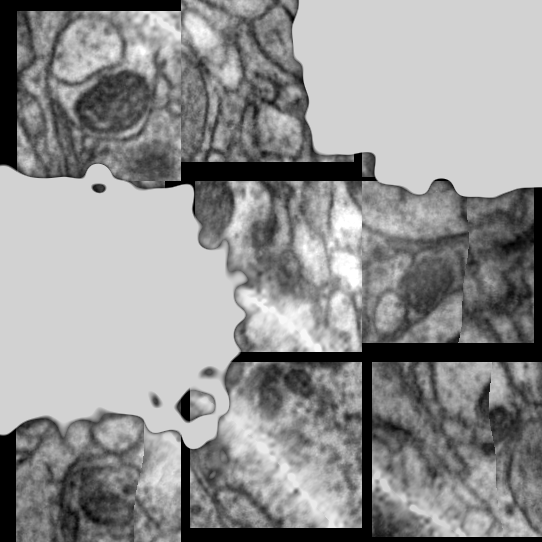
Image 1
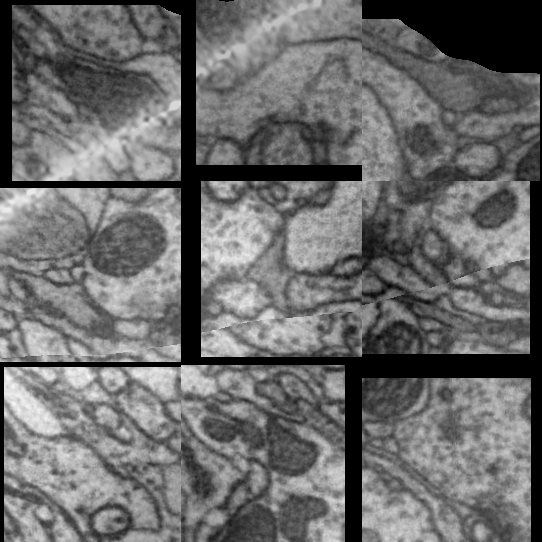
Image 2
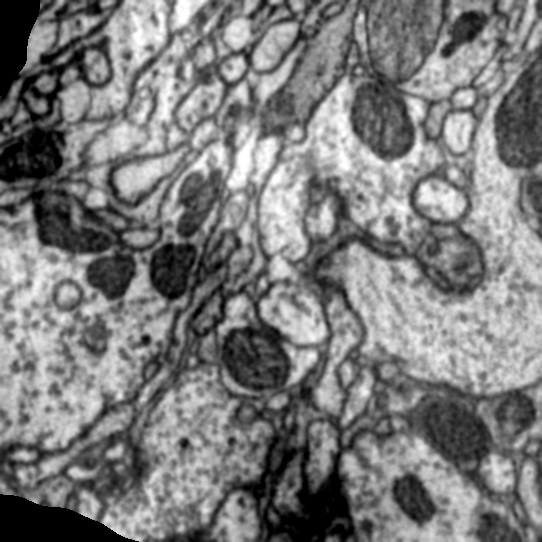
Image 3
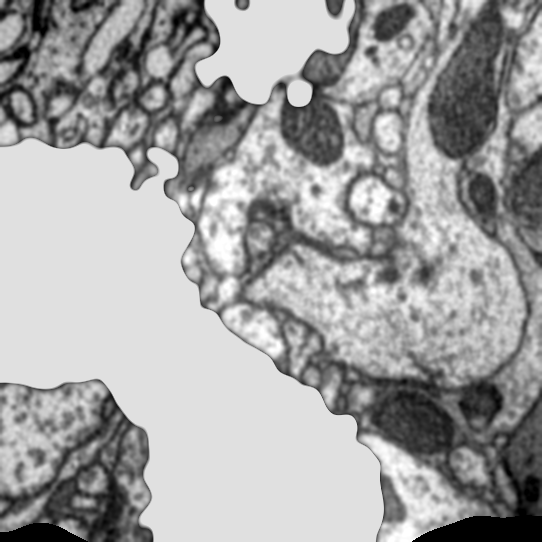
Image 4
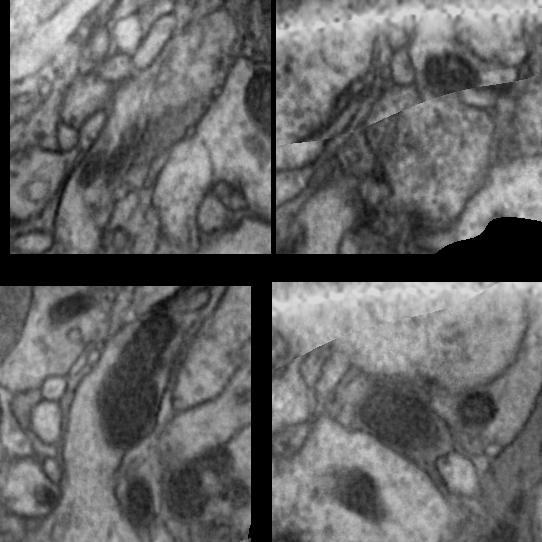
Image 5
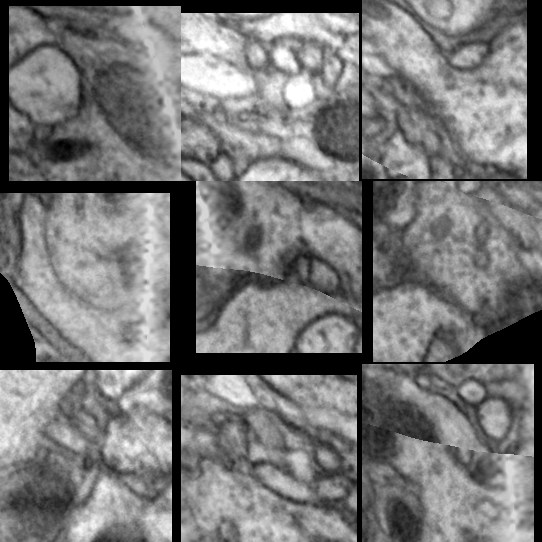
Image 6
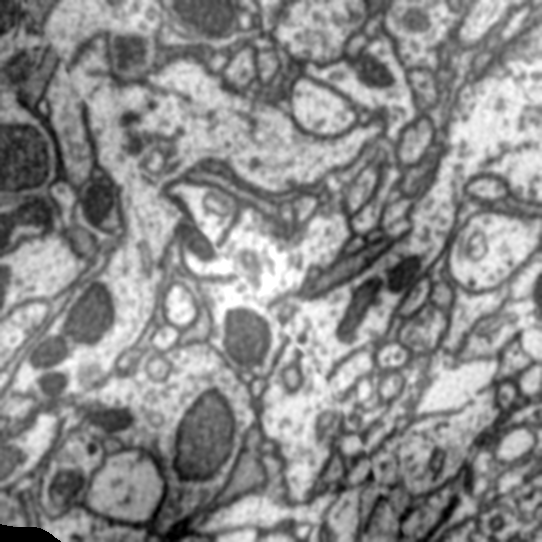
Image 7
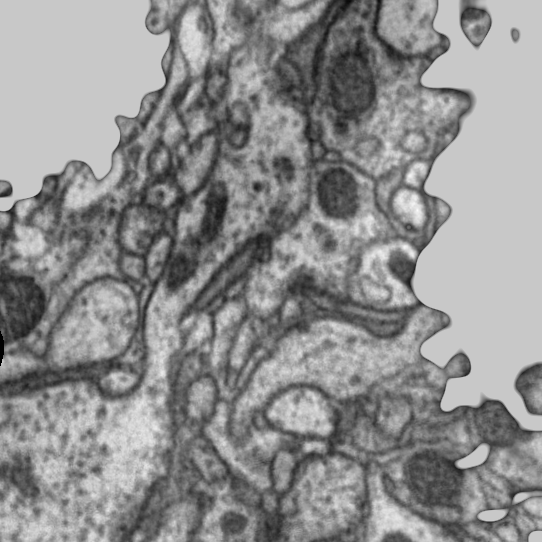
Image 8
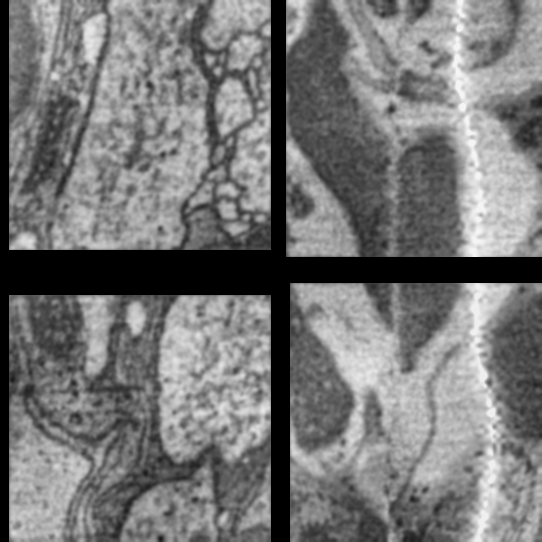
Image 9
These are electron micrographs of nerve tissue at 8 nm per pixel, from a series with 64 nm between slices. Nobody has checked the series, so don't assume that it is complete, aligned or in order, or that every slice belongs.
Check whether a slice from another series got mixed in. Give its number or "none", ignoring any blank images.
9

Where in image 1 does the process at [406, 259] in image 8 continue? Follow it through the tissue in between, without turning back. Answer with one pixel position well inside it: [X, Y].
[113, 436]

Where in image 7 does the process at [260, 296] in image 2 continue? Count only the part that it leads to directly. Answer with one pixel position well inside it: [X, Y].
[304, 205]

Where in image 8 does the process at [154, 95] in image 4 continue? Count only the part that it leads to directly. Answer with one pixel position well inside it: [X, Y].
[162, 194]

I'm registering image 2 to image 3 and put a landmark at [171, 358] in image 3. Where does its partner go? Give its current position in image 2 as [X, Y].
[385, 468]

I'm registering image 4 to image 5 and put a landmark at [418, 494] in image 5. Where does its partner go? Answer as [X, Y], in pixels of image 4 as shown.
[430, 489]

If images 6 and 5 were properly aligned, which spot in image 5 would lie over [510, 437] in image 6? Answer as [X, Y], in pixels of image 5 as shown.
[40, 445]

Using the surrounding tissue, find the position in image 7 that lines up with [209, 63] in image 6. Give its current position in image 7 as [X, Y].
[459, 397]

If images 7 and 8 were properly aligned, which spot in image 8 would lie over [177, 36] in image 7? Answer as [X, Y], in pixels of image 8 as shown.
[459, 444]

